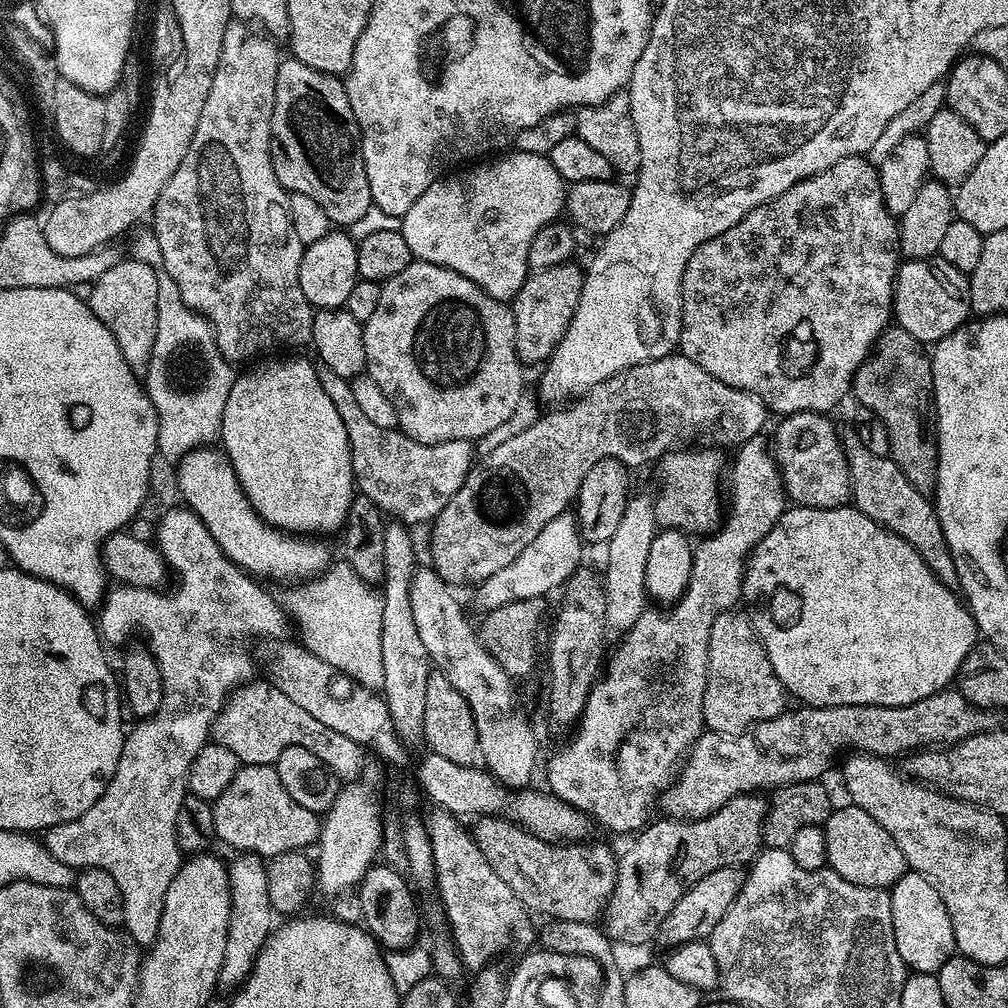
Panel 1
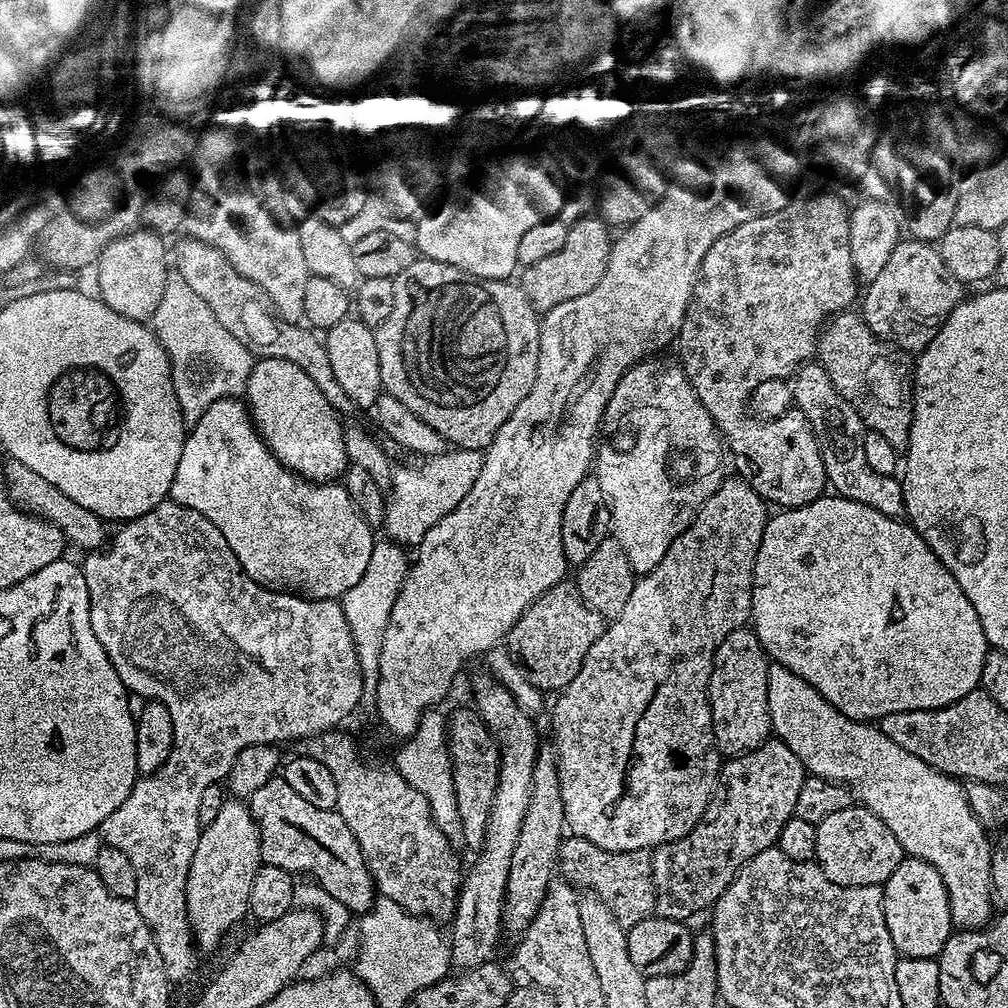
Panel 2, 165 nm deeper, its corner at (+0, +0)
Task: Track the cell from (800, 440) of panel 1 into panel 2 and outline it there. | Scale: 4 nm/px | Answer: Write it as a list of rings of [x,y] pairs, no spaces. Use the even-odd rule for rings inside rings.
[[[812,196],[809,200],[800,199],[793,199],[791,204],[787,204],[785,208],[778,210],[774,214],[766,214],[762,218],[750,218],[750,222],[742,222],[742,226],[738,226],[734,230],[730,230],[730,234],[718,238],[718,242],[714,242],[714,246],[710,246],[710,250],[706,250],[706,258],[700,267],[692,301],[688,304],[688,313],[684,316],[678,337],[678,345],[680,344],[678,359],[683,364],[684,373],[688,375],[688,380],[694,386],[698,398],[706,406],[712,421],[716,423],[716,430],[720,433],[723,443],[730,453],[731,463],[732,460],[736,463],[736,468],[740,471],[737,473],[763,500],[772,506],[780,504],[776,506],[781,509],[806,506],[810,502],[817,500],[819,496],[825,495],[826,489],[829,487],[826,466],[822,462],[820,443],[816,437],[816,431],[813,430],[810,422],[798,410],[782,414],[782,418],[760,420],[755,422],[756,424],[752,424],[754,416],[751,411],[746,410],[746,405],[752,399],[752,391],[760,386],[762,382],[769,381],[771,378],[787,379],[793,377],[801,364],[811,361],[818,350],[821,328],[837,312],[851,309],[855,305],[852,303],[855,300],[857,303],[858,300],[858,292],[856,296],[858,277],[850,242],[850,204],[847,204],[840,196]]]

